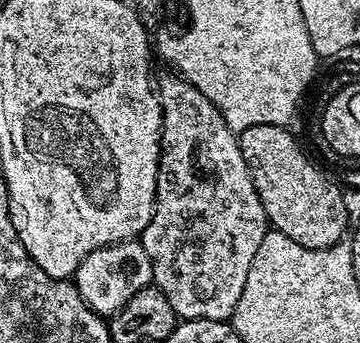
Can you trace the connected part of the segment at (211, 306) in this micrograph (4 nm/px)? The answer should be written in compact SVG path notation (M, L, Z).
M180 76L160 79L161 100L161 159L157 169L157 199L147 228L140 234L141 247L151 260L152 285L158 286L171 300L178 319L202 318L203 320L232 319L235 304L243 296L243 284L247 284L247 272L251 272L251 260L263 244L263 236L271 227L269 217L259 200L255 180L243 160L238 135L223 120L219 108Z

